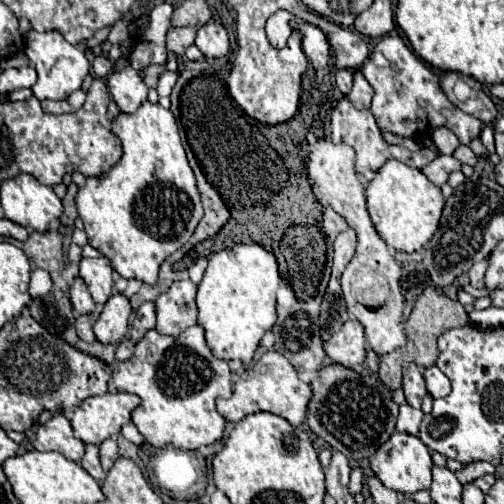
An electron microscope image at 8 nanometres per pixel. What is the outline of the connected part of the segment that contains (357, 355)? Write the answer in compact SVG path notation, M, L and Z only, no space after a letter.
M347 320L339 332L325 342L325 354L345 368L359 368L367 358L367 342L363 326L357 320Z

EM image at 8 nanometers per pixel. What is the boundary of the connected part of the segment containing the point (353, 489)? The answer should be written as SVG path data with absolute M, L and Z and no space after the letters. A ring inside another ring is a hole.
M353 466L351 468L351 482L349 482L349 492L357 494L363 488L363 470L361 466Z

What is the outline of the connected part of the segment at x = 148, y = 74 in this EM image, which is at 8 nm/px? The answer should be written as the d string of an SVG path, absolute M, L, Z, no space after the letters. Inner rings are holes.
M150 65L149 68L145 70L145 83L148 87L156 87L158 84L159 77L163 72L165 72L163 65Z

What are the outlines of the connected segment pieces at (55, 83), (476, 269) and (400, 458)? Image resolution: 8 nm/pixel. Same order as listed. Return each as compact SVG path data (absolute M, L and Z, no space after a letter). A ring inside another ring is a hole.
M29 30L25 36L25 54L33 62L39 78L31 88L39 100L65 100L71 92L81 88L83 78L89 74L89 60L83 54L83 48L69 44L59 32L37 32Z
M483 258L481 262L473 264L469 270L469 282L473 288L485 288L485 270L489 266L489 258Z
M395 432L385 444L381 444L381 448L369 460L371 460L371 468L373 468L375 476L383 482L383 486L387 486L395 492L415 494L419 490L427 490L431 486L431 468L433 468L431 452L413 434Z

